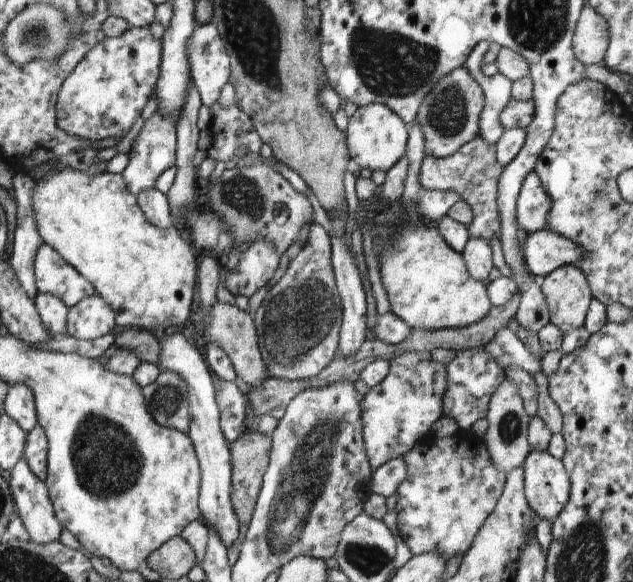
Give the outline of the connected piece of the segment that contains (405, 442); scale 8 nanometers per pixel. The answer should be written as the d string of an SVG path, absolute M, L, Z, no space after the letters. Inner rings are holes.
M430 351L404 352L389 361L387 376L366 396L360 397L366 455L372 472L388 460L402 458L441 418L446 393L446 366L435 361Z

